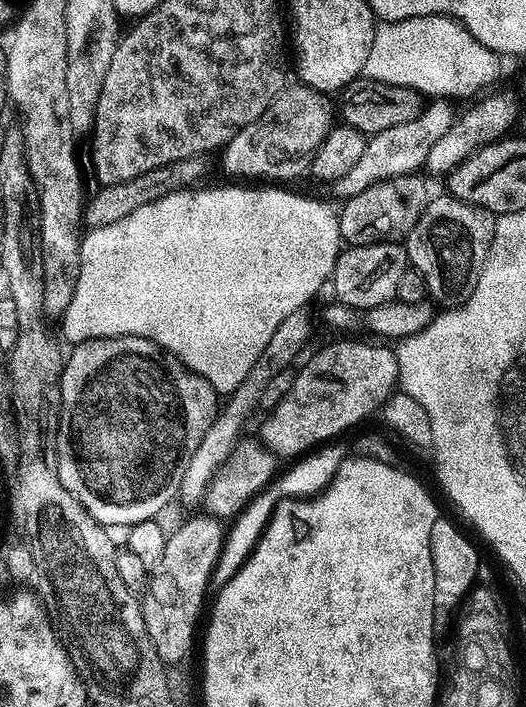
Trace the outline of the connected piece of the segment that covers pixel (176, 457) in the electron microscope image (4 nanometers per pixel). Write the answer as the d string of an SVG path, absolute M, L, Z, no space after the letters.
M107 336L97 340L87 340L85 344L77 344L71 351L72 353L70 351L67 353L60 379L60 429L56 435L58 474L62 486L67 485L71 488L74 498L78 498L78 502L102 525L131 526L138 522L157 519L161 515L159 512L180 495L182 474L186 474L186 466L190 466L190 458L194 458L194 450L198 450L202 438L206 438L206 430L210 430L216 417L218 393L214 390L214 386L210 386L210 382L206 382L206 378L202 378L197 372L191 372L181 360L177 360L175 356L146 338Z

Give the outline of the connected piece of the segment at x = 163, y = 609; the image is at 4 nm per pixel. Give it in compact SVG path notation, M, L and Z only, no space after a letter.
M199 515L182 521L173 532L171 529L167 533L162 558L151 565L148 585L140 600L147 633L165 660L183 658L188 641L198 637L196 623L200 620L200 611L206 608L204 595L210 592L212 571L224 548L225 525L215 516Z

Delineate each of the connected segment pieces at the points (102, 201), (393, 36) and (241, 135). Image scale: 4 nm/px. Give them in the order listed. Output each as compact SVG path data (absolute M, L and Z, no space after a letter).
M211 155L191 156L182 158L178 162L170 162L166 166L158 166L158 170L146 170L146 174L138 174L138 178L130 178L126 182L114 182L97 187L96 193L87 197L84 206L83 223L89 229L104 226L110 222L116 222L138 210L138 206L146 206L158 198L162 198L171 192L192 190L201 183L200 179L212 168Z
M415 16L414 18L410 18L409 20L390 20L387 22L380 22L377 23L376 26L376 33L374 34L374 43L370 45L370 55L366 58L366 66L363 70L363 75L367 77L369 80L377 80L378 82L386 82L387 84L393 84L394 86L406 86L407 88L413 88L416 92L419 92L422 96L426 98L453 98L452 96L472 96L475 92L483 93L485 90L483 88L488 88L491 86L492 83L495 82L496 79L500 76L500 63L502 63L501 57L497 55L497 53L492 52L486 46L482 46L482 42L478 42L478 38L474 38L467 32L464 28L463 24L460 23L459 20L452 19L451 16Z
M303 86L285 87L274 102L250 126L240 128L238 134L222 149L224 168L234 176L262 176L268 182L284 182L307 173L316 157L318 146L334 126L334 104L323 92Z

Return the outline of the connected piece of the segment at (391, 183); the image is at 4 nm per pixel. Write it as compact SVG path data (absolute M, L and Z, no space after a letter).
M413 174L411 176L390 178L362 190L362 194L347 197L343 201L344 209L341 207L338 212L341 241L345 245L351 246L353 244L395 244L407 238L410 230L414 230L418 218L422 218L424 207L428 205L430 199L430 193L428 193L428 188L424 185L422 177L424 176Z

